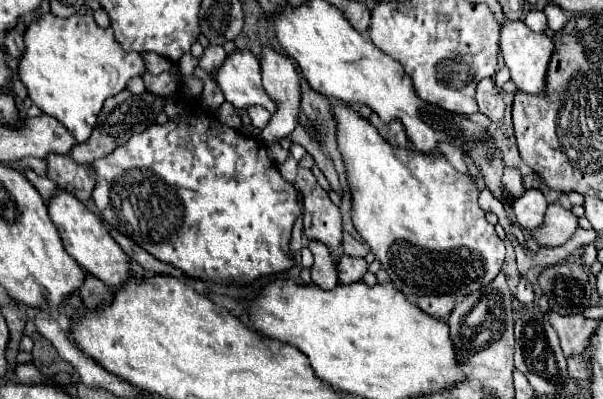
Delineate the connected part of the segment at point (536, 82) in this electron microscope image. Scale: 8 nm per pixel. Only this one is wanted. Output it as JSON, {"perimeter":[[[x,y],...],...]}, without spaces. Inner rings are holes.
{"perimeter":[[[505,21],[503,27],[501,27],[499,47],[501,47],[501,53],[503,53],[505,65],[511,69],[511,79],[515,81],[517,89],[523,91],[523,93],[531,93],[531,95],[545,93],[547,65],[549,65],[551,53],[555,49],[551,37],[531,31],[523,21]]]}

